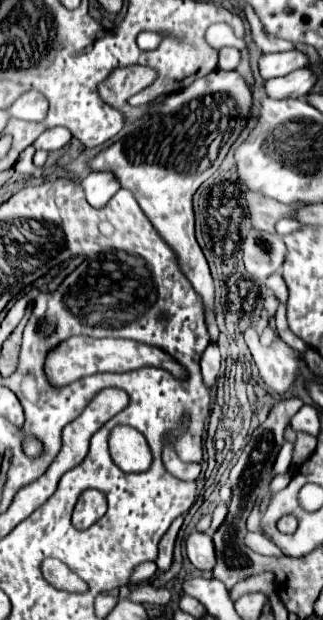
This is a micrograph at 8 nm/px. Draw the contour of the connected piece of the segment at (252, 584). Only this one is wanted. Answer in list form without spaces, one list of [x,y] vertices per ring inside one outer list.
[[[261,573],[261,575],[253,575],[253,577],[241,581],[239,585],[235,585],[235,589],[229,589],[229,597],[231,597],[231,601],[237,601],[245,593],[263,593],[265,597],[269,597],[273,589],[275,589],[275,575]]]

